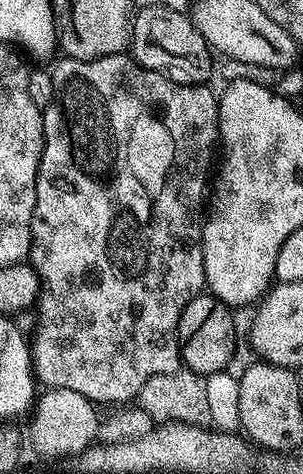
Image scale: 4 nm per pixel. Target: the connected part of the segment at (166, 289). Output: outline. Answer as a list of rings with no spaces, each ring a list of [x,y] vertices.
[[[123,53],[123,54],[120,54],[120,55],[109,55],[109,56],[108,56],[108,57],[100,57],[100,58],[99,58],[99,59],[71,59],[71,58],[69,58],[69,57],[62,57],[62,58],[59,58],[59,60],[60,60],[60,61],[59,61],[59,63],[58,63],[58,68],[56,68],[56,69],[55,69],[55,68],[53,68],[53,71],[52,71],[52,74],[53,74],[53,76],[54,76],[54,100],[53,100],[53,101],[52,101],[52,102],[50,102],[50,103],[49,103],[49,104],[48,104],[48,105],[47,105],[47,106],[46,106],[46,108],[44,108],[44,110],[43,110],[43,112],[42,112],[42,160],[41,160],[41,161],[40,161],[40,165],[39,165],[39,166],[38,166],[38,176],[37,176],[37,177],[36,177],[36,205],[35,205],[35,206],[34,206],[34,216],[33,216],[33,217],[32,217],[32,225],[31,225],[31,226],[30,226],[30,253],[29,253],[29,256],[28,256],[28,263],[29,263],[29,266],[31,266],[31,267],[33,267],[33,269],[34,269],[34,272],[35,272],[35,274],[37,274],[37,275],[38,275],[38,297],[37,297],[37,302],[36,302],[36,312],[37,312],[37,311],[38,311],[38,324],[36,324],[36,325],[35,325],[35,327],[34,327],[34,339],[33,339],[33,335],[32,335],[32,342],[31,342],[31,343],[30,343],[30,344],[29,344],[29,346],[30,346],[30,357],[31,357],[31,360],[32,360],[32,366],[33,366],[33,368],[34,368],[34,377],[35,377],[35,380],[37,380],[37,382],[38,382],[38,383],[39,383],[39,384],[41,384],[41,386],[42,386],[42,387],[43,387],[43,388],[46,388],[46,389],[49,389],[49,388],[51,388],[51,387],[59,387],[59,388],[60,388],[60,389],[72,389],[72,393],[80,393],[80,397],[88,397],[88,398],[89,398],[89,399],[90,399],[90,402],[91,402],[91,403],[93,403],[93,404],[95,404],[95,405],[103,405],[103,404],[102,404],[102,403],[110,403],[110,404],[106,404],[106,405],[126,405],[126,404],[129,404],[129,403],[130,403],[130,402],[131,402],[131,401],[134,401],[134,400],[137,400],[137,398],[138,398],[138,394],[139,394],[139,393],[140,393],[140,389],[141,389],[141,388],[142,388],[142,386],[143,386],[143,385],[144,385],[144,381],[148,381],[148,380],[149,380],[149,379],[150,379],[150,378],[152,378],[152,377],[153,377],[153,375],[159,375],[159,374],[160,374],[160,373],[176,373],[176,372],[177,372],[177,371],[179,371],[179,370],[180,370],[180,368],[181,368],[181,367],[182,367],[182,357],[181,357],[181,355],[179,355],[179,353],[178,353],[178,322],[179,322],[179,321],[180,321],[180,317],[181,317],[181,316],[182,316],[182,311],[183,311],[183,310],[184,310],[184,309],[185,309],[185,308],[186,308],[186,307],[187,307],[187,305],[189,305],[189,304],[190,304],[190,302],[191,302],[191,301],[193,301],[193,300],[194,300],[194,298],[196,298],[196,296],[197,296],[197,295],[201,295],[201,294],[203,294],[203,291],[204,291],[204,288],[205,288],[205,287],[206,287],[206,279],[205,279],[205,271],[204,271],[204,257],[203,257],[203,256],[202,256],[202,227],[203,227],[203,220],[204,220],[204,215],[203,215],[203,211],[204,211],[204,197],[203,197],[203,201],[202,201],[202,194],[204,194],[204,196],[205,196],[205,195],[206,195],[206,194],[207,194],[207,191],[208,191],[208,179],[207,179],[207,183],[206,183],[206,174],[208,174],[208,173],[209,173],[209,171],[210,171],[210,158],[212,158],[212,157],[213,157],[213,155],[214,155],[214,158],[215,158],[215,155],[216,155],[216,151],[215,151],[215,148],[214,148],[214,151],[213,151],[213,149],[212,149],[212,148],[210,148],[210,146],[212,146],[212,145],[213,145],[213,143],[214,143],[214,146],[215,146],[215,144],[217,144],[217,143],[218,143],[218,142],[219,142],[219,130],[218,130],[218,103],[219,103],[219,96],[218,96],[218,95],[217,95],[217,94],[215,94],[215,93],[214,93],[214,95],[213,95],[213,93],[212,93],[212,92],[210,92],[210,91],[209,91],[209,89],[208,89],[208,88],[209,88],[209,86],[206,86],[206,85],[191,85],[191,84],[189,84],[189,83],[174,83],[174,82],[172,82],[172,81],[171,81],[171,79],[169,79],[169,78],[168,78],[168,76],[167,76],[167,75],[162,75],[162,74],[161,74],[161,73],[160,73],[160,72],[158,72],[158,71],[153,71],[153,70],[152,70],[152,69],[148,69],[148,68],[147,68],[147,67],[142,67],[142,66],[140,66],[140,64],[139,64],[139,63],[137,63],[137,62],[136,62],[136,60],[135,60],[135,59],[134,59],[134,58],[132,58],[132,57],[131,57],[131,56],[130,56],[130,55],[129,55],[129,54],[126,54],[126,53]]]

